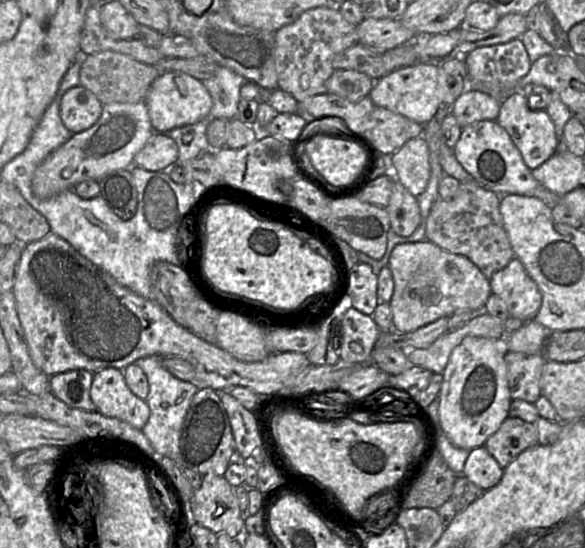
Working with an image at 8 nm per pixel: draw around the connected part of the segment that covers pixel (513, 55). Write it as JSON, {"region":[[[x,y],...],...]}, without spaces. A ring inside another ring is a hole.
{"region":[[[520,38],[476,48],[467,53],[463,59],[468,73],[468,88],[502,97],[517,89],[518,81],[528,74],[532,64]]]}

